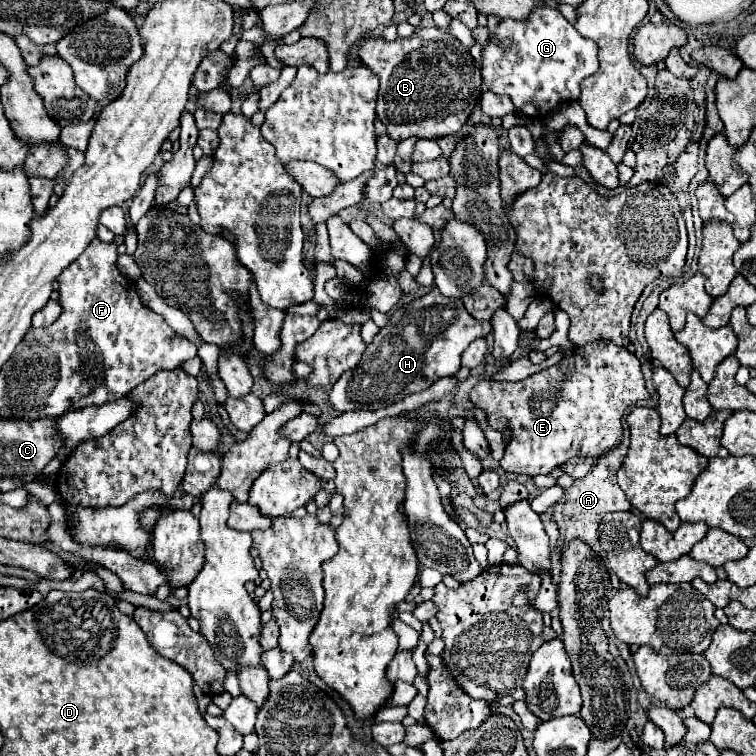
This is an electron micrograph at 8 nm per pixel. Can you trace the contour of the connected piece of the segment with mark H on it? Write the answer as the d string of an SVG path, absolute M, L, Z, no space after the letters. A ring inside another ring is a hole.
M433 288L421 298L415 298L395 310L393 322L381 328L377 340L367 346L363 360L355 368L343 372L333 384L329 392L329 406L339 414L349 410L379 410L409 394L427 390L439 378L455 376L461 368L463 350L473 340L487 336L489 332L491 324L475 320L461 300L445 298L437 288ZM407 320L423 320L423 328L415 328L417 332L411 332L405 328Z

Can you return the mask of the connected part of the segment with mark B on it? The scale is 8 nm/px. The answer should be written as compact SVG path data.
M417 28L413 36L395 42L371 36L361 42L359 58L381 80L377 118L387 126L387 134L395 142L409 136L457 134L481 94L481 70L473 56L455 36L439 28Z

